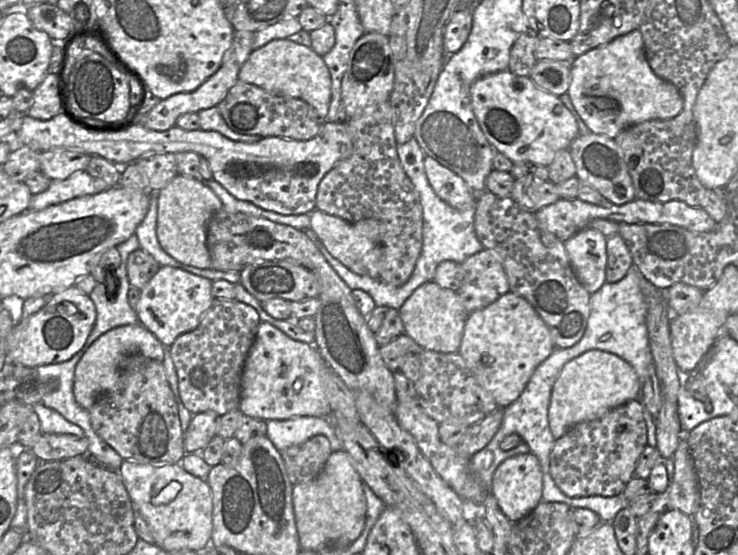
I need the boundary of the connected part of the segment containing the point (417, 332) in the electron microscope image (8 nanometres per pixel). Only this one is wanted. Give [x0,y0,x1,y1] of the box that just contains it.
[399,281,469,352]

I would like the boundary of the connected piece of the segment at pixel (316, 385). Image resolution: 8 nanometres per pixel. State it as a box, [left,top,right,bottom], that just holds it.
[238,322,331,421]

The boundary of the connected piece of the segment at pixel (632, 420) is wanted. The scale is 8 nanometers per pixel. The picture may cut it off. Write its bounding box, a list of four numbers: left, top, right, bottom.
[550,399,647,497]

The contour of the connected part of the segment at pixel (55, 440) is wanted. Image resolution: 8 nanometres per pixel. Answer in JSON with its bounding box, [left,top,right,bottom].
[31,433,88,462]

